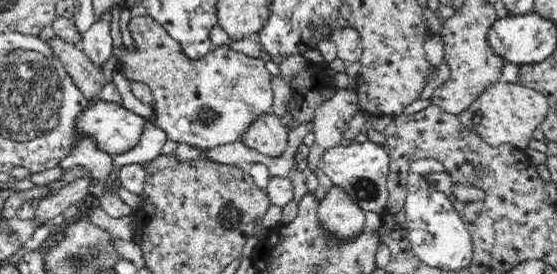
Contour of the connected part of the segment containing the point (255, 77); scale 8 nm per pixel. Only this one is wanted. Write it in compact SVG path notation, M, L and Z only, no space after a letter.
M134 17L129 22L129 31L134 40L134 50L112 47L112 55L117 59L117 69L124 73L128 82L140 82L150 87L153 92L155 123L166 132L166 137L176 143L186 143L199 151L209 150L219 145L228 145L239 141L246 127L262 113L273 106L272 74L266 70L260 59L255 59L242 52L236 52L226 46L214 47L204 57L190 60L176 40L150 17Z

